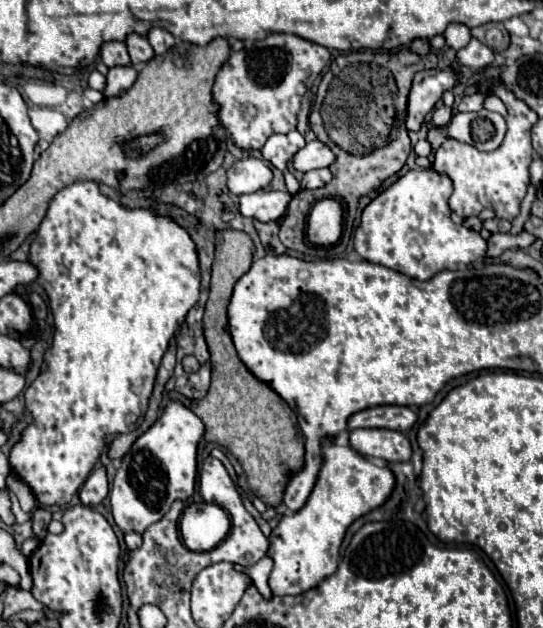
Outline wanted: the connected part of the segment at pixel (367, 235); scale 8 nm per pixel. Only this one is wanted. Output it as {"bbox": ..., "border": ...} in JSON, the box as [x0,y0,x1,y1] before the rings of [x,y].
{"bbox":[353,169,487,281],"border":[[[433,169],[407,171],[363,209],[353,235],[355,251],[371,263],[397,269],[419,281],[427,281],[443,269],[467,269],[473,261],[485,257],[487,241],[477,231],[451,221],[447,205],[451,193],[453,183],[445,173]]]}

